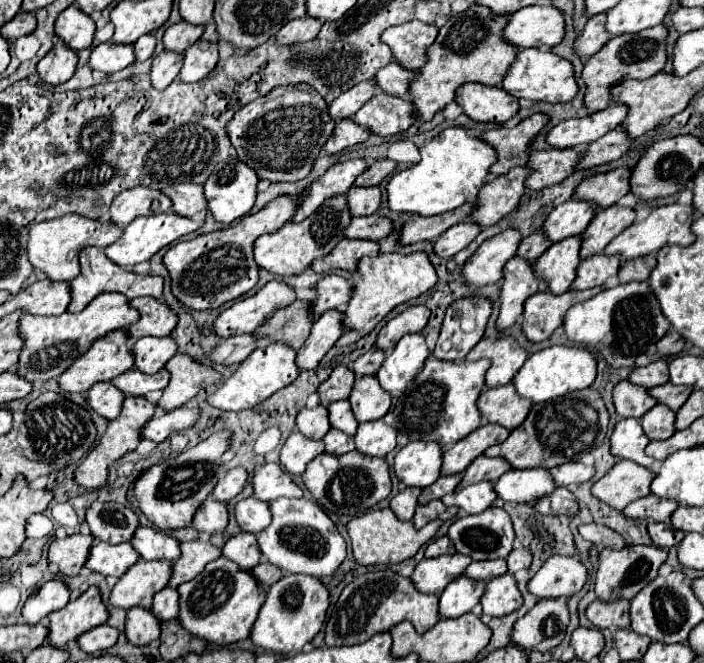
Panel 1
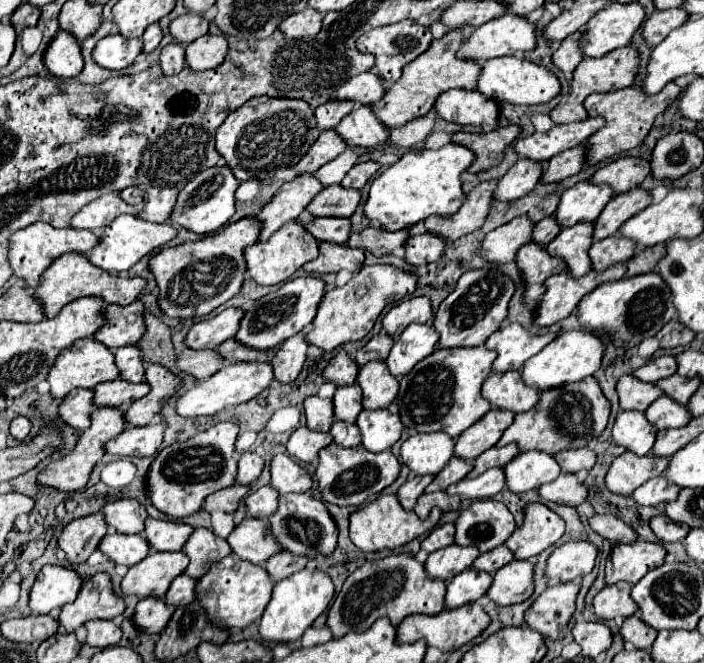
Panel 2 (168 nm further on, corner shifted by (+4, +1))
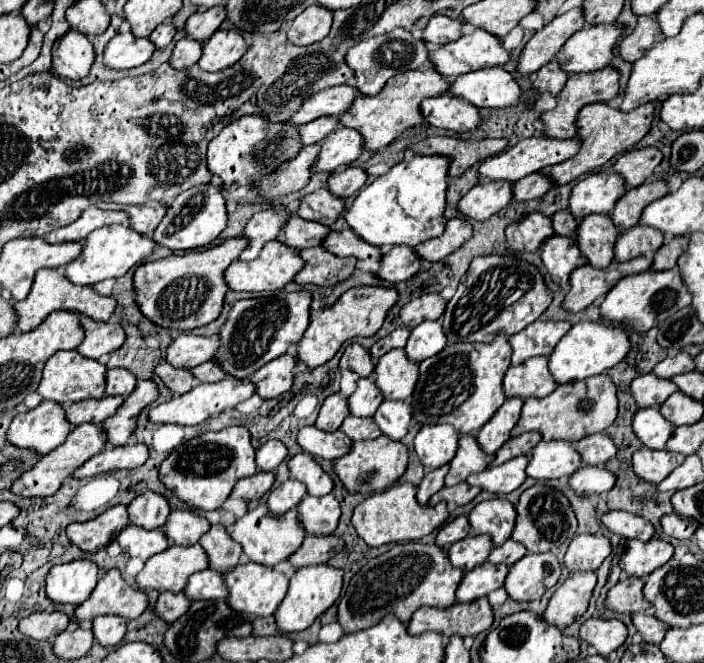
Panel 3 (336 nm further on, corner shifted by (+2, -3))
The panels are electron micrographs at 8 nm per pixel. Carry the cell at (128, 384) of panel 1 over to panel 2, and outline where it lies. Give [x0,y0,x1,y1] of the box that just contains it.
[94,378,150,410]

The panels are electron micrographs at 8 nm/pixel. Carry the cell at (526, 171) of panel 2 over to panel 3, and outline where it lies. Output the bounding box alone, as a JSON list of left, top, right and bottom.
[458,182,510,222]

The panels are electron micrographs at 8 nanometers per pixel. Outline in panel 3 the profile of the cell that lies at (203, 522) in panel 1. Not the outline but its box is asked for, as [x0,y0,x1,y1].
[232,472,274,502]

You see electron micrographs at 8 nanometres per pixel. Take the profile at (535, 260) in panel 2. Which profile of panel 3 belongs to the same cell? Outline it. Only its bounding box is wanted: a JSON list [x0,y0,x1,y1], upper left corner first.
[540,234,586,286]

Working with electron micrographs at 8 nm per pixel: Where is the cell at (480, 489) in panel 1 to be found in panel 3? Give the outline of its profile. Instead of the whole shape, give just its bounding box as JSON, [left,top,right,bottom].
[468,454,530,494]

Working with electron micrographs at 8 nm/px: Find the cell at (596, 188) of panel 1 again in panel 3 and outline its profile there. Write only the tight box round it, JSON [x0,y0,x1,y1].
[612,146,662,188]

